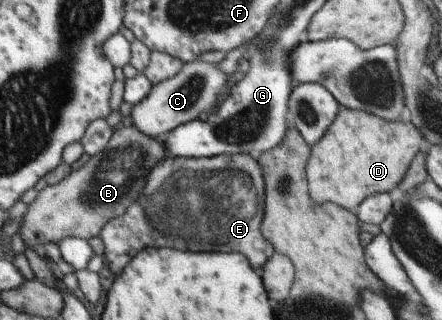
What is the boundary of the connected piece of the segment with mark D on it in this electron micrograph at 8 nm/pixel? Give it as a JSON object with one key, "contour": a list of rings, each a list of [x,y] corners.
{"contour":[[[340,106],[337,117],[327,128],[321,141],[314,143],[311,147],[310,158],[306,165],[308,192],[311,199],[318,204],[331,202],[355,213],[366,197],[389,192],[401,183],[409,169],[411,160],[418,154],[424,141],[426,140],[421,130],[407,120],[388,120],[367,113],[365,110]]]}

